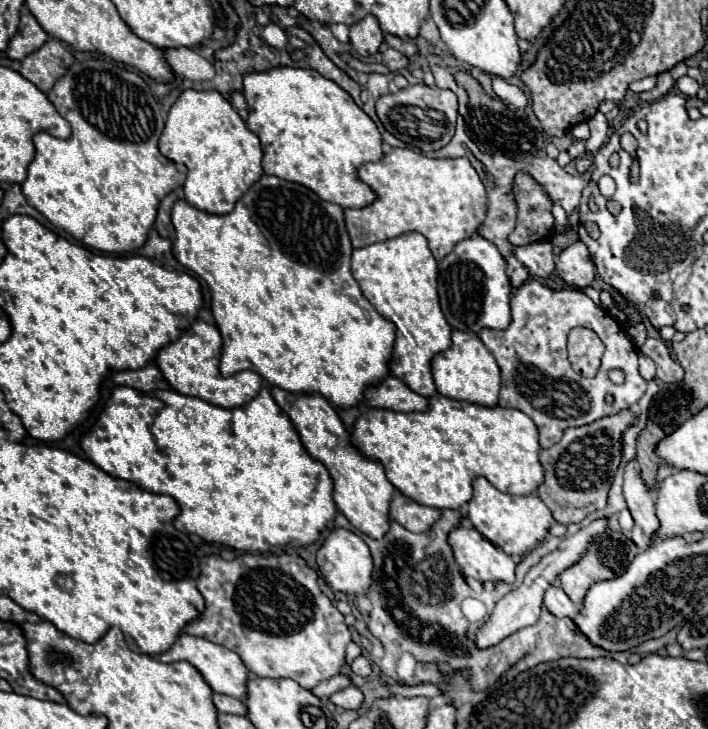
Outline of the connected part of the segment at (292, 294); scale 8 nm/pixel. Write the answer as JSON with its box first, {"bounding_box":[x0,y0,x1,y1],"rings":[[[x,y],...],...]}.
{"bounding_box":[172,176,396,408],"rings":[[[262,176],[236,204],[236,208],[230,214],[216,216],[216,214],[206,214],[202,210],[196,210],[190,206],[186,200],[178,200],[172,210],[172,224],[176,228],[176,240],[174,240],[174,258],[190,268],[194,274],[204,278],[210,286],[212,292],[212,314],[216,318],[216,326],[224,338],[222,346],[222,358],[220,358],[220,372],[224,376],[232,376],[242,370],[254,370],[260,374],[272,388],[282,388],[286,392],[298,394],[298,392],[316,392],[322,394],[330,404],[338,408],[352,408],[364,402],[364,390],[370,386],[378,386],[382,378],[390,374],[390,358],[394,350],[394,338],[396,338],[396,326],[388,318],[380,316],[374,306],[364,298],[358,282],[354,280],[350,272],[350,254],[352,254],[352,244],[350,236],[346,232],[344,224],[344,212],[340,206],[322,200],[316,196],[310,188],[294,182],[280,180],[276,176]]]}

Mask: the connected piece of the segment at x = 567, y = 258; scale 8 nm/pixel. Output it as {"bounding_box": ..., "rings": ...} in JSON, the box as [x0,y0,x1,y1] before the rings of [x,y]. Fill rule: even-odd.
{"bounding_box":[556,240,596,288],"rings":[[[578,240],[572,246],[564,248],[556,260],[556,272],[570,286],[576,288],[590,286],[596,276],[596,266],[590,258],[586,244]]]}

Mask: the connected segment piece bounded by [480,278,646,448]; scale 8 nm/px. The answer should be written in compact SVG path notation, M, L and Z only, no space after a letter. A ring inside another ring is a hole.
M530 278L512 294L510 308L510 326L506 330L484 328L480 332L480 340L502 370L498 404L528 414L538 426L542 448L550 448L560 442L564 430L570 426L584 426L624 408L632 408L646 392L646 380L638 374L638 354L634 344L628 340L622 326L604 308L596 306L584 292L574 288L550 290L546 284ZM576 326L594 330L606 344L600 370L594 378L582 378L568 362L566 338ZM610 368L624 370L626 382L620 386L612 384L608 380ZM606 394L614 396L612 404L606 402Z

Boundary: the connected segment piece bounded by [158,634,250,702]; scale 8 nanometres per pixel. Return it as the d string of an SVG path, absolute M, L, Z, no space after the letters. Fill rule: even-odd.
M182 634L180 640L176 640L174 646L172 646L168 652L164 652L162 656L158 656L158 660L160 660L160 662L166 662L166 664L178 662L178 660L186 660L186 662L190 662L194 668L200 670L200 674L204 676L204 680L210 684L210 688L212 688L214 692L226 694L226 696L234 696L234 698L238 698L238 700L242 700L242 702L246 700L246 682L248 682L248 678L250 678L250 672L246 670L242 658L240 658L236 652L232 652L232 650L220 646L220 644L214 644L214 642L206 640L206 638Z

